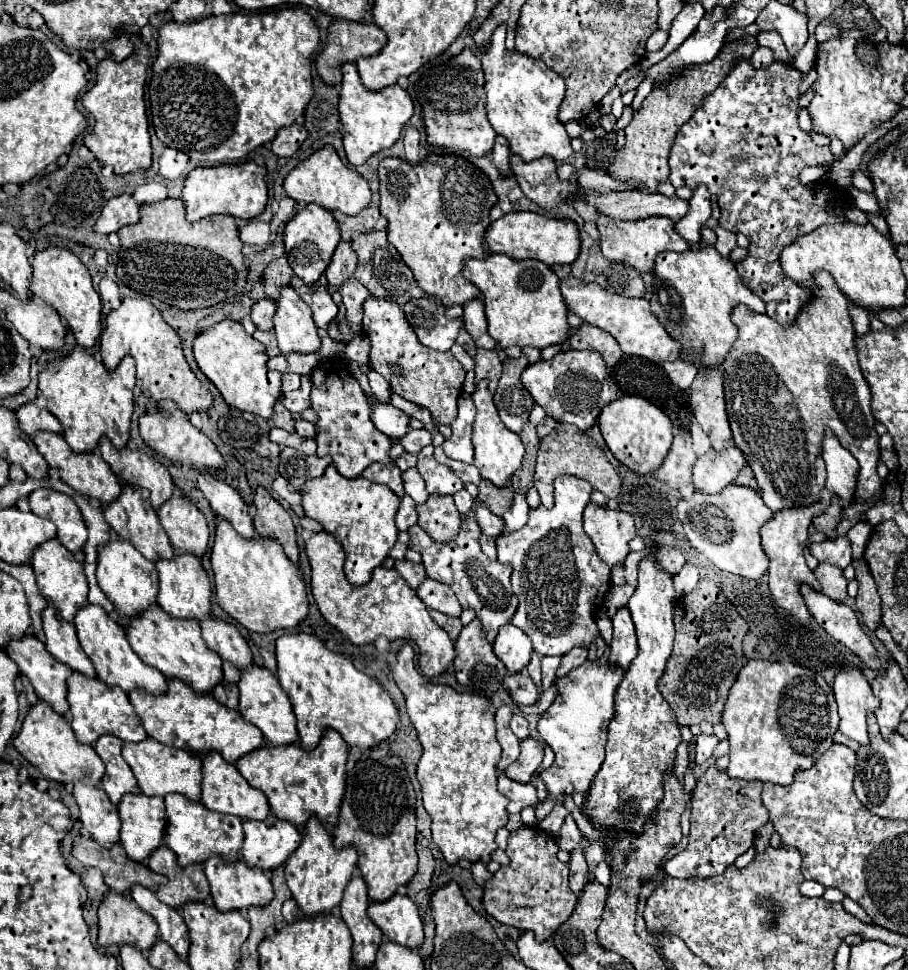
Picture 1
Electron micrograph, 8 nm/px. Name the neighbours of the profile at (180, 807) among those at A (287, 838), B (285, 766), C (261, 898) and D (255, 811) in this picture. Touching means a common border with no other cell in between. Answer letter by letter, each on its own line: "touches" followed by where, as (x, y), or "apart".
A: touches (243, 838)
B: apart
C: touches (221, 859)
D: touches (220, 812)

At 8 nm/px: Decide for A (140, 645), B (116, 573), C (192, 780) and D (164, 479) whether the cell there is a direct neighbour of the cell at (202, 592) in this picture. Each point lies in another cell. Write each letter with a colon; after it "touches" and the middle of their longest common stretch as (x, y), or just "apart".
A: touches (176, 619)
B: touches (157, 584)
C: apart
D: apart

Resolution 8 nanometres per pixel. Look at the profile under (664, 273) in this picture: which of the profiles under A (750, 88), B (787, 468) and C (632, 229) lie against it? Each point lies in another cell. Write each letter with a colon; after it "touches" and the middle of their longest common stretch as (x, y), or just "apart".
A: touches (750, 289)
B: touches (736, 327)
C: touches (666, 251)

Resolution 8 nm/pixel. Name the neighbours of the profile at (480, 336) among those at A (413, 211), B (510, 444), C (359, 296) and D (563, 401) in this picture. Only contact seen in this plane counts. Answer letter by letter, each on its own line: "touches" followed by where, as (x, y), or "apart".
A: touches (470, 299)
B: apart
C: apart
D: apart

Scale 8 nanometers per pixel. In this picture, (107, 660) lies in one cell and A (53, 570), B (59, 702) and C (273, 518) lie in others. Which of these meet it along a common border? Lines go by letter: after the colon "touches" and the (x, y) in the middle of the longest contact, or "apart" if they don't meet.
A: touches (77, 612)
B: apart
C: apart

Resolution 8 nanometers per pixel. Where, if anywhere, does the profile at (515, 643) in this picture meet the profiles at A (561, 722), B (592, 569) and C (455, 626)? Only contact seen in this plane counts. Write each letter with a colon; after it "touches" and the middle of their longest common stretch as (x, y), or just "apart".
A: apart
B: touches (524, 634)
C: apart

